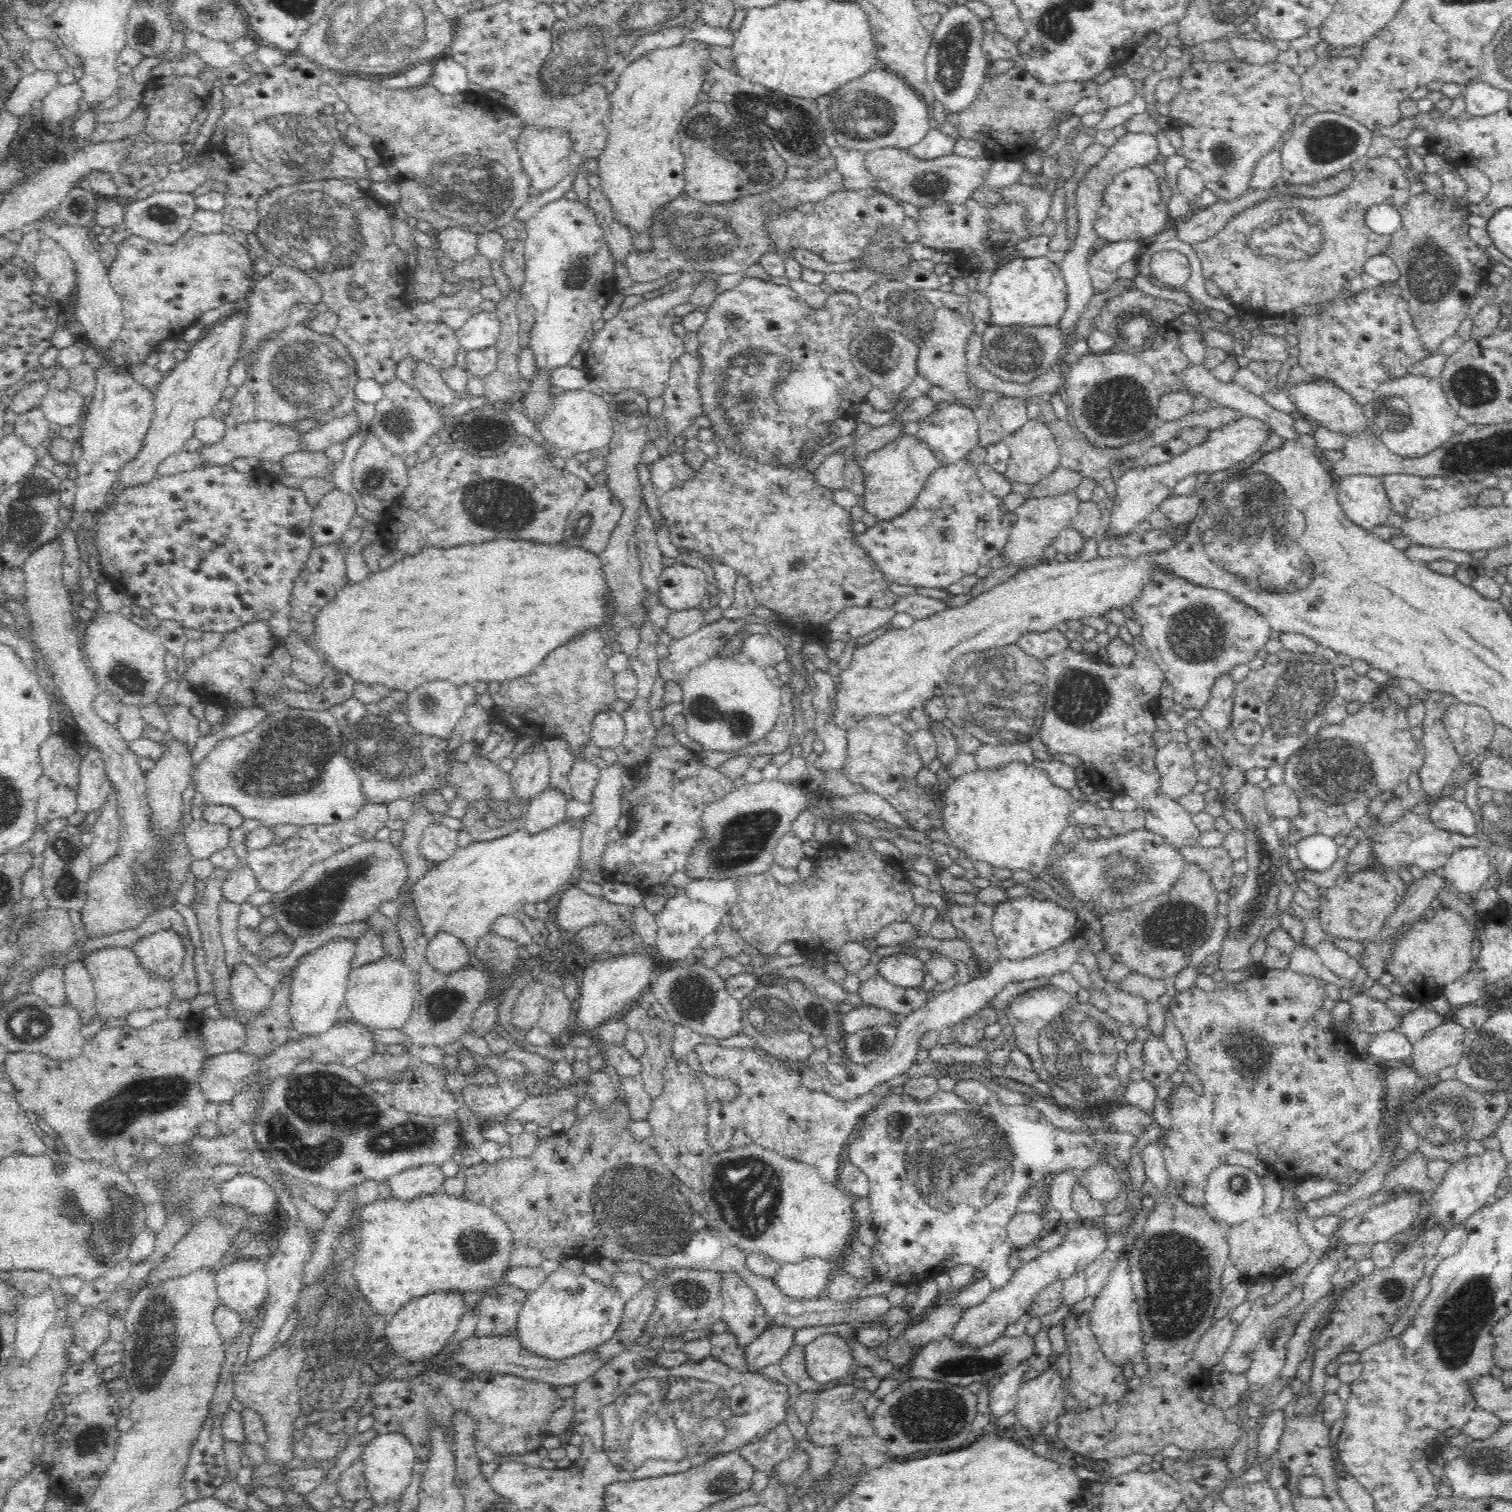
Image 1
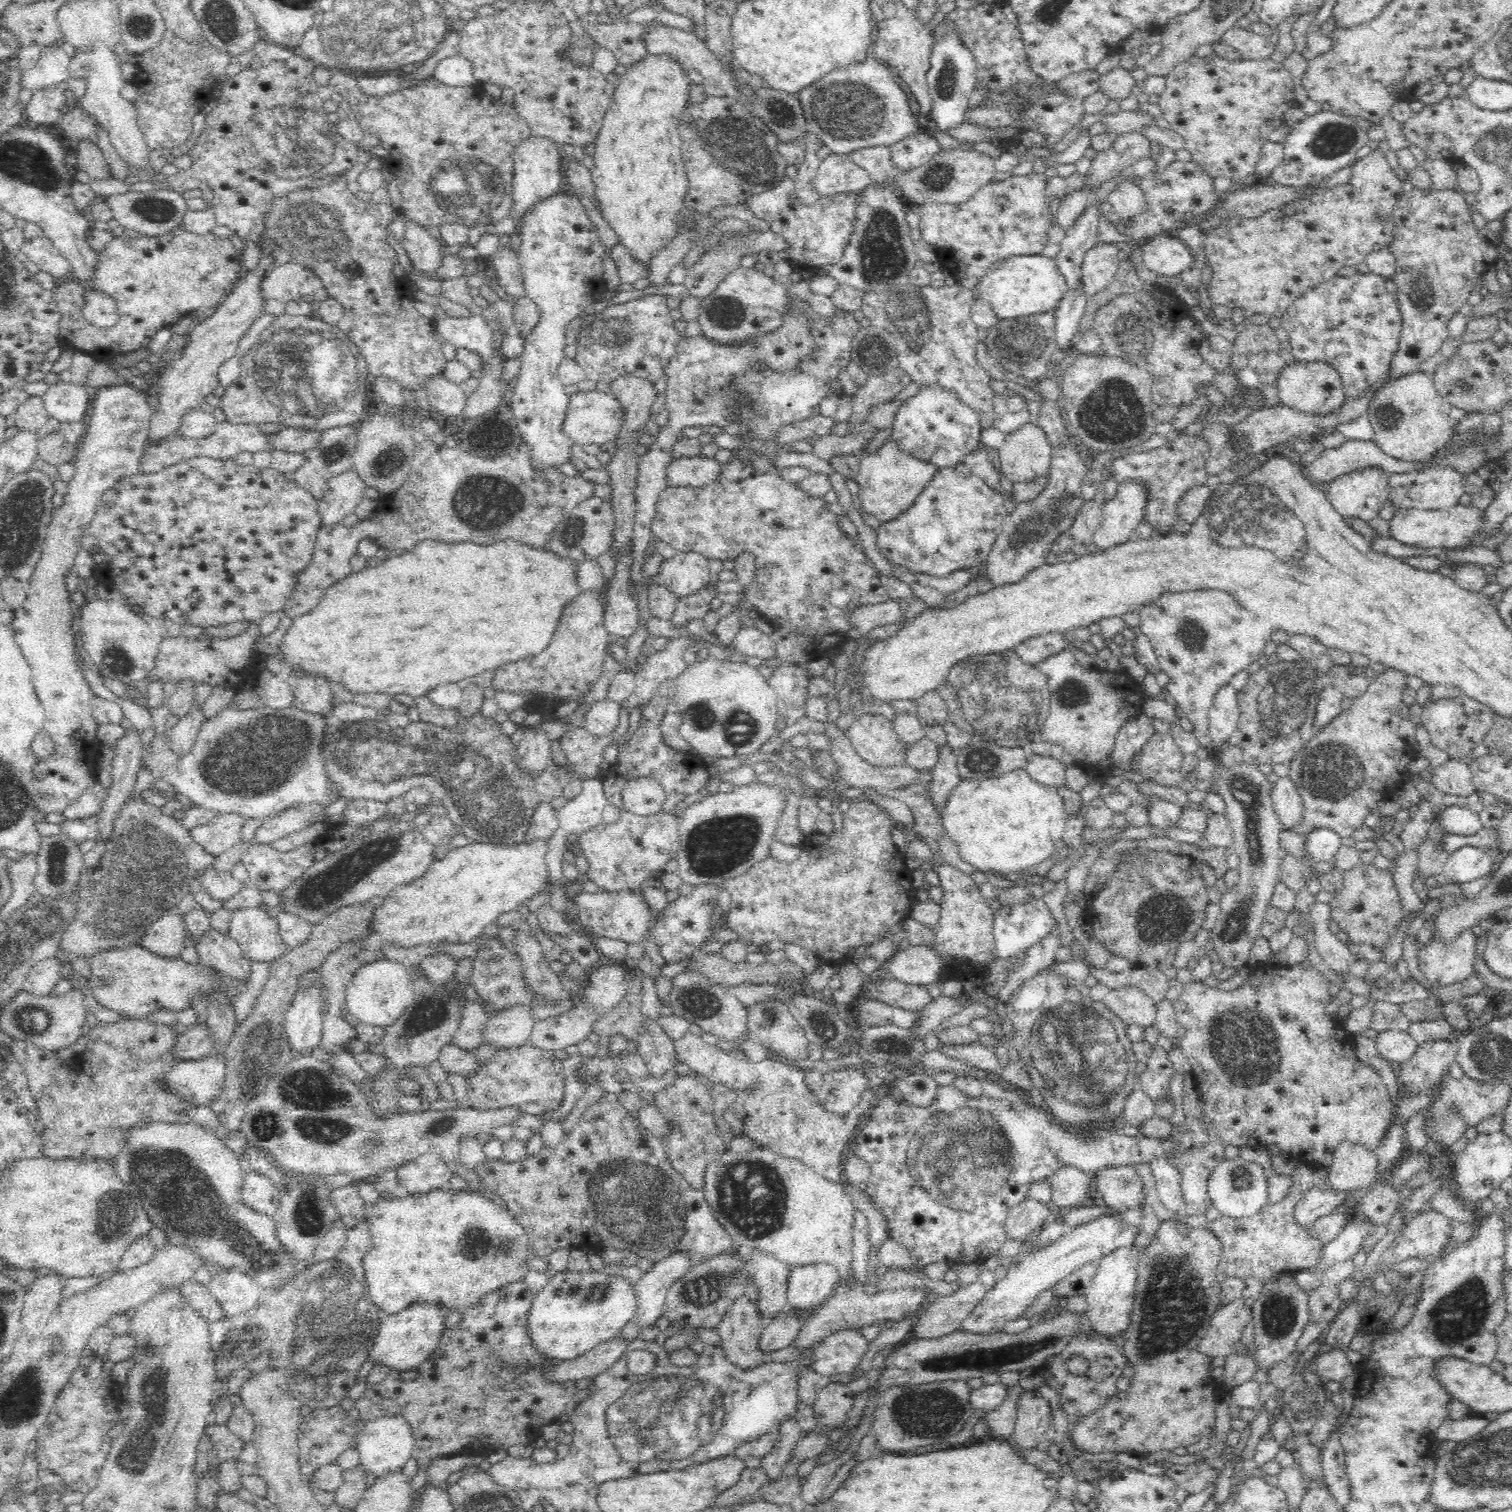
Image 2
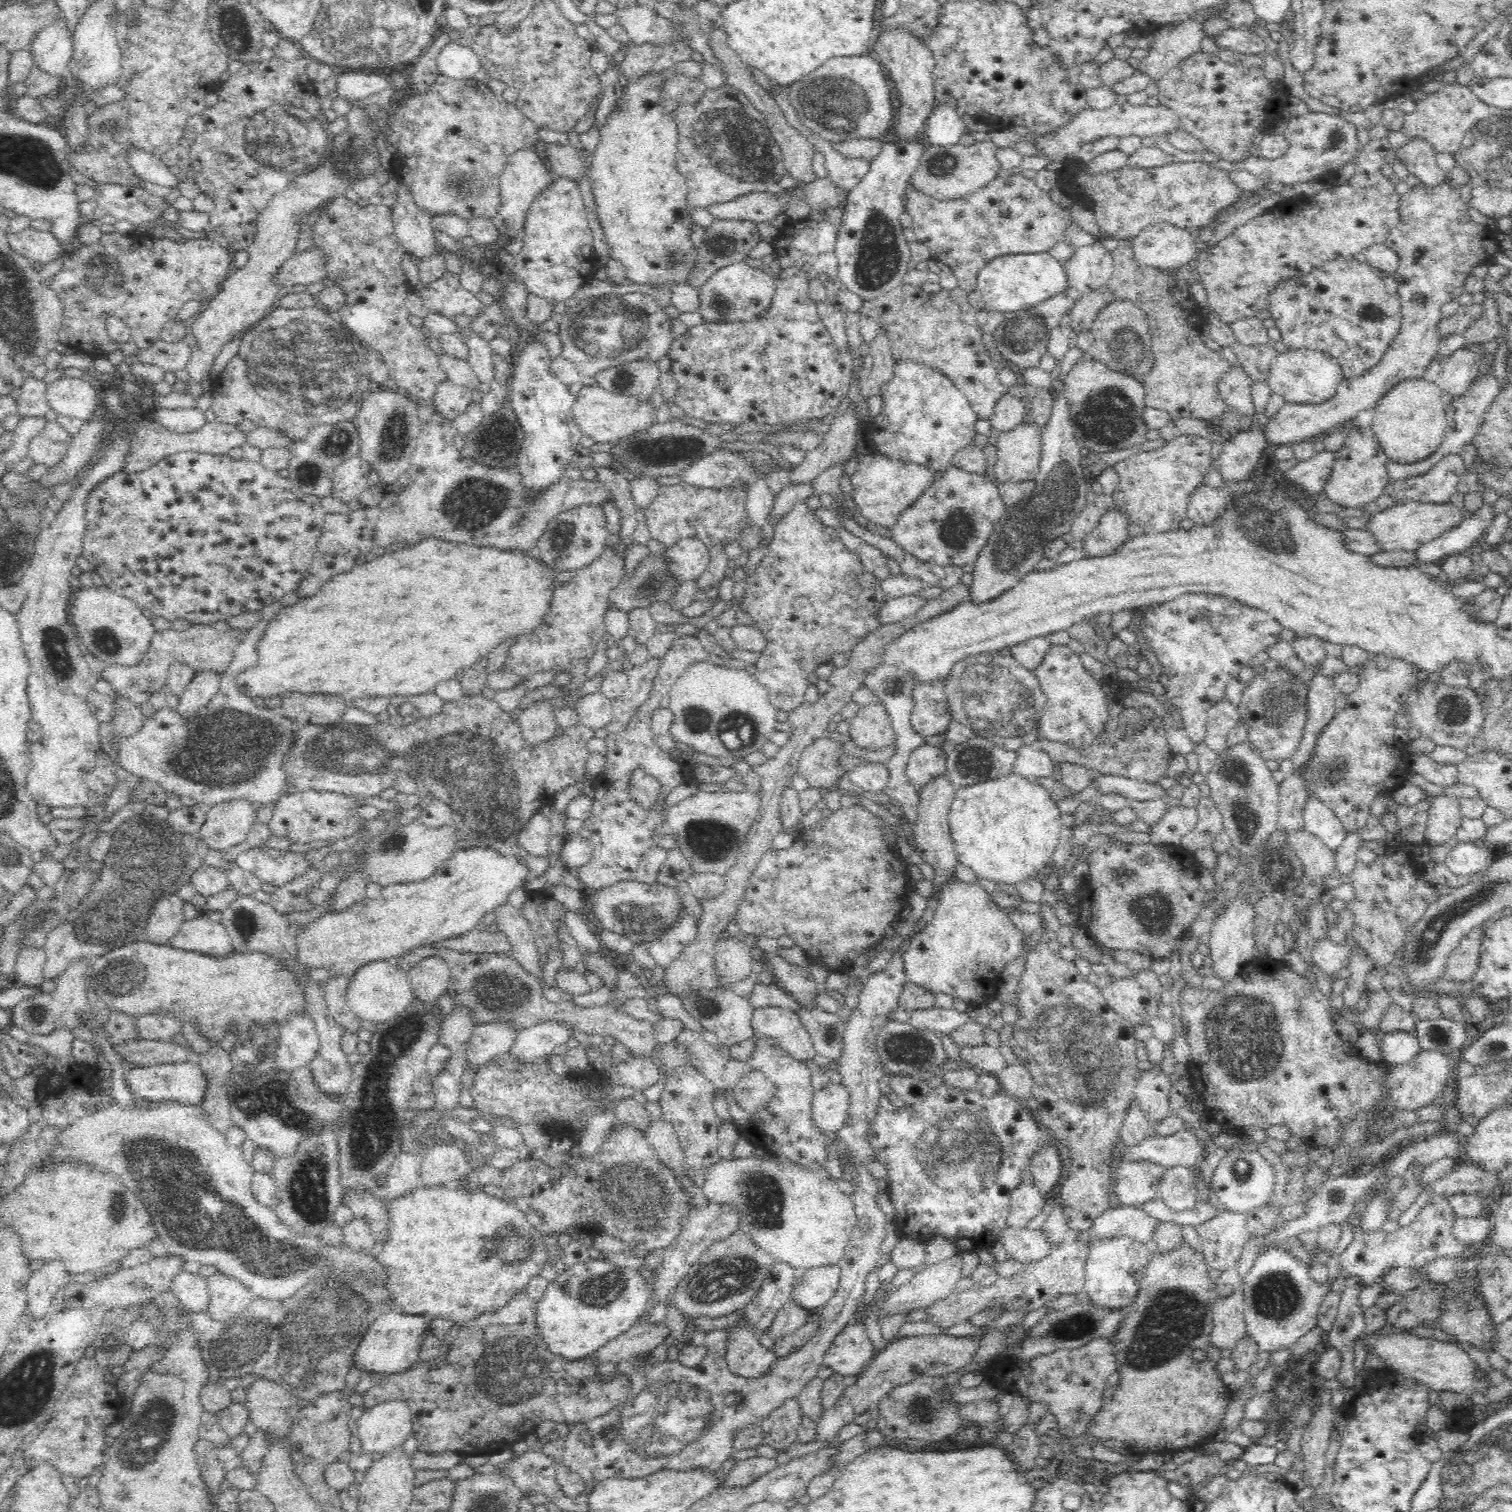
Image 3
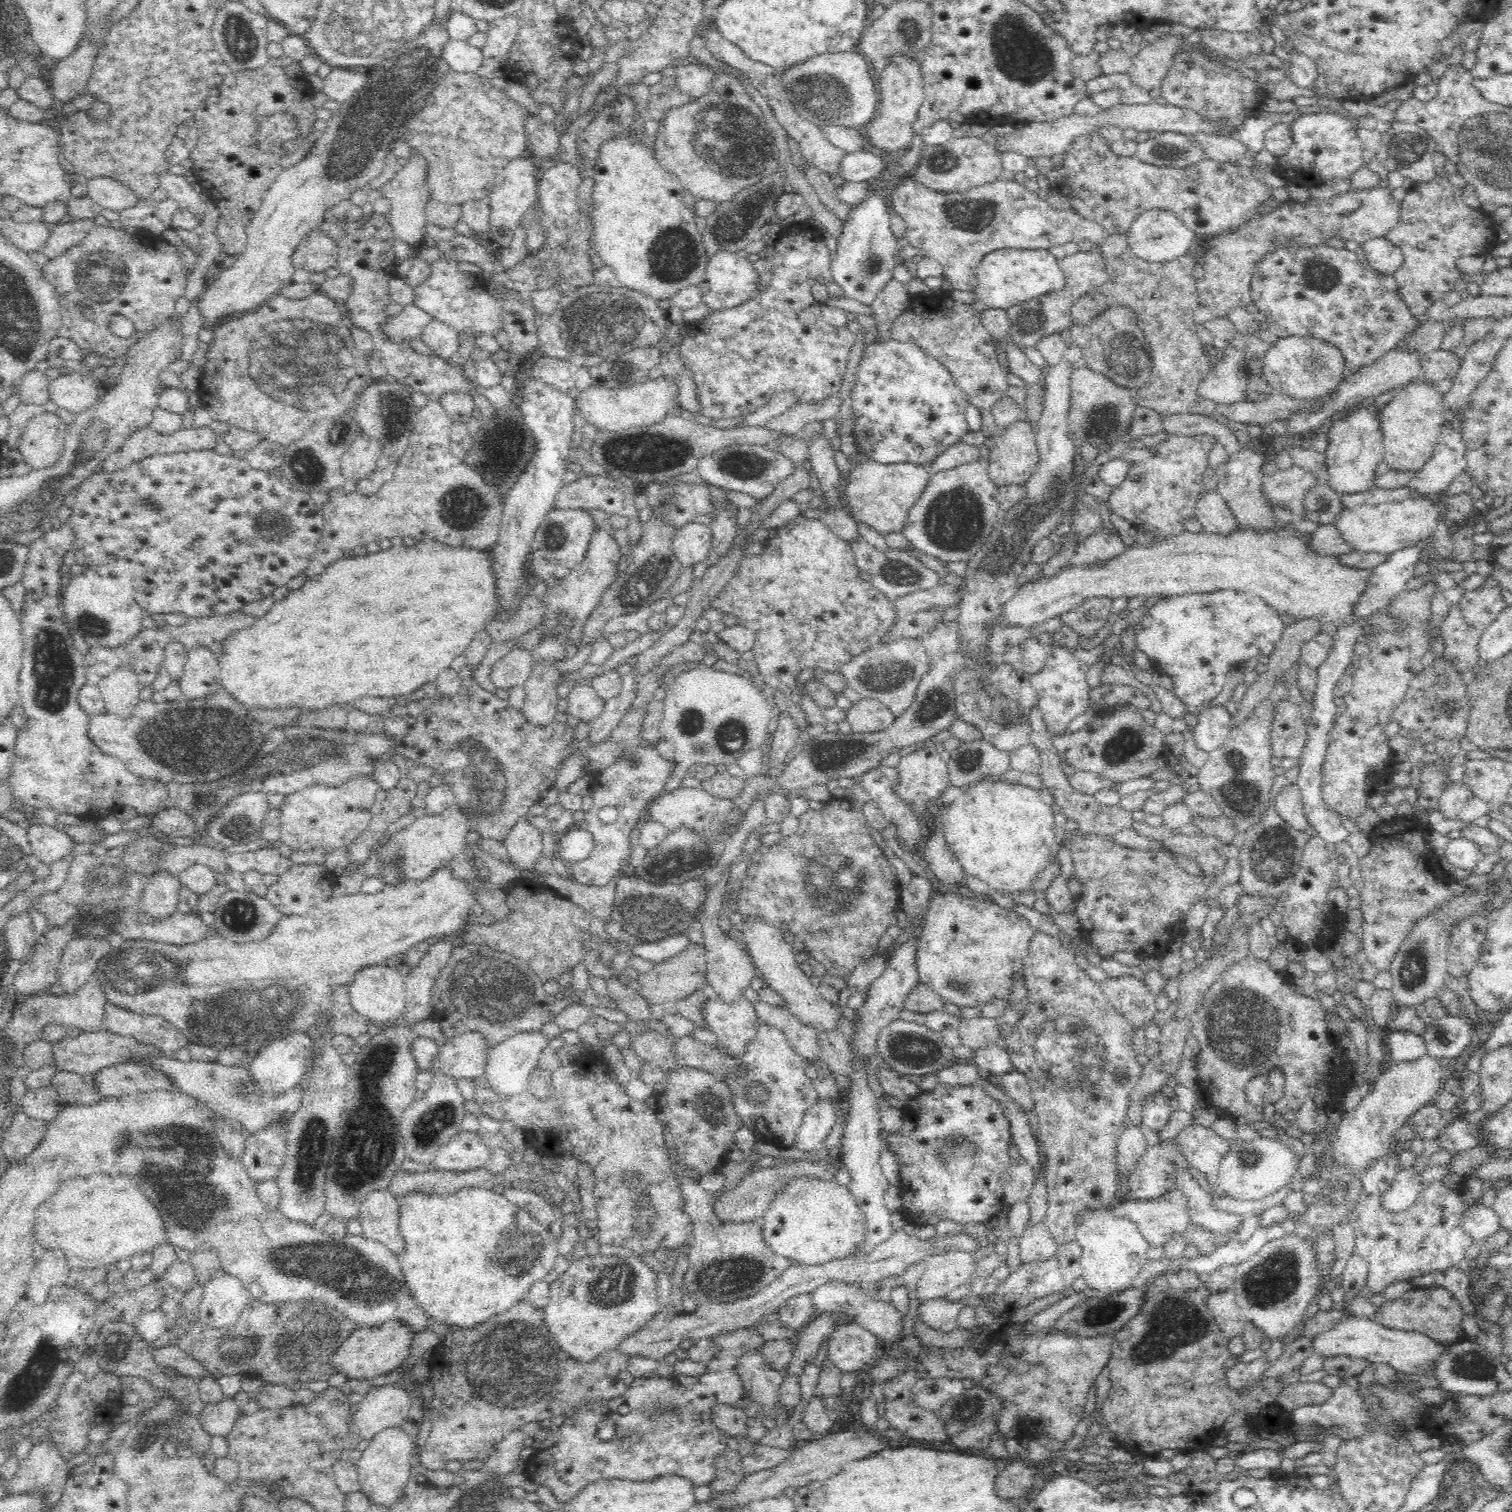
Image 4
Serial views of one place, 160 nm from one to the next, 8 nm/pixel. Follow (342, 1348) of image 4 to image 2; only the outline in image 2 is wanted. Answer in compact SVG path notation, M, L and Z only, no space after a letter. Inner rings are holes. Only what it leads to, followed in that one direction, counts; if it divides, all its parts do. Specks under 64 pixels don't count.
M431 1304L422 1305L420 1308L411 1306L398 1314L387 1314L378 1324L367 1359L374 1365L390 1368L396 1372L410 1371L419 1367L439 1346L440 1336L445 1329L443 1315L444 1311L440 1310L440 1307Z

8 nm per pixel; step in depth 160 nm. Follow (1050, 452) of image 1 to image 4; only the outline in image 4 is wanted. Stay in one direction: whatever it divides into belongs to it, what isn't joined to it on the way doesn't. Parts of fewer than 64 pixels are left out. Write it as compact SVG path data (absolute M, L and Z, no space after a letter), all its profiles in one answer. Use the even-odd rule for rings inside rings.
M1022 418L1009 424L995 438L995 445L990 450L989 476L992 483L1000 488L1004 485L1023 486L1024 482L1036 471L1040 452L1035 439L1035 423Z

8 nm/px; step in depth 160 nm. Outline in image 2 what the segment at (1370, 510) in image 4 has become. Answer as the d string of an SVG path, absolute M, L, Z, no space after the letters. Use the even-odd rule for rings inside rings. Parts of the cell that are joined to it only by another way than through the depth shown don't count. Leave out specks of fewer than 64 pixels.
M1462 504L1450 509L1398 508L1389 521L1389 537L1411 548L1448 550L1466 543L1483 526L1482 514L1482 510Z

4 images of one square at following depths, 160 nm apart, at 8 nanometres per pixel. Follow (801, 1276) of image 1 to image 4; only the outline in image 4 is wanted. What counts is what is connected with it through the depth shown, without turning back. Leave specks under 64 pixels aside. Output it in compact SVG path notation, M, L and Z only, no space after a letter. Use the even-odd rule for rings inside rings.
M829 1282L819 1286L813 1292L815 1310L818 1314L834 1314L837 1316L854 1316L856 1324L876 1335L877 1340L885 1342L885 1349L902 1338L904 1330L904 1314L898 1311L889 1300L876 1300L871 1297L867 1286L848 1283Z

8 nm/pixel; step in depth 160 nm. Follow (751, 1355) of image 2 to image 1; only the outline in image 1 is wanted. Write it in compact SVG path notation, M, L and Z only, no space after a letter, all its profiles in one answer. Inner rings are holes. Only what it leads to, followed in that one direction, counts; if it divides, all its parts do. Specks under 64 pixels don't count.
M724 1273L723 1277L722 1296L725 1305L720 1317L728 1326L728 1334L736 1339L736 1347L746 1352L748 1345L768 1327L769 1319L752 1289L732 1273Z

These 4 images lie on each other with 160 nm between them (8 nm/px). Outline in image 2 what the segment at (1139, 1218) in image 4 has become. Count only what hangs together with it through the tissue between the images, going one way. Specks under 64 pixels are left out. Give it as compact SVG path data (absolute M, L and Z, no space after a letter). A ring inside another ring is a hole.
M1105 1211L1100 1217L1077 1226L1056 1244L1024 1256L1018 1264L1012 1264L1005 1277L988 1289L986 1298L976 1305L966 1320L963 1320L961 1330L986 1334L992 1330L1000 1331L1006 1322L1019 1318L1041 1292L1052 1288L1060 1278L1068 1276L1074 1268L1086 1262L1098 1261L1102 1255L1112 1252L1115 1248L1134 1245L1139 1234L1138 1230L1141 1230L1140 1224L1133 1223L1130 1226L1128 1222L1124 1222L1122 1213L1113 1211Z

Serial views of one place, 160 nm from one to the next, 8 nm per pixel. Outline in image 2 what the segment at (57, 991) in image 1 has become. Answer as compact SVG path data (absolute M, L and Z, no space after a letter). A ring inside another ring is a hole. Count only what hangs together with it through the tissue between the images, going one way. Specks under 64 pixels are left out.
M55 958L40 960L25 977L23 990L33 995L49 996L51 989L61 980L62 969Z

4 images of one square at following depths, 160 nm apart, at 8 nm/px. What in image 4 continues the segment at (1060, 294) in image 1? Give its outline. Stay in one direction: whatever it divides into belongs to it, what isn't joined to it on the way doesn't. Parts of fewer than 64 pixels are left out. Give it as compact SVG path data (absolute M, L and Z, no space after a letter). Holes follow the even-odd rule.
M994 248L982 256L977 269L975 300L988 308L1010 308L1064 286L1059 259L1048 248Z

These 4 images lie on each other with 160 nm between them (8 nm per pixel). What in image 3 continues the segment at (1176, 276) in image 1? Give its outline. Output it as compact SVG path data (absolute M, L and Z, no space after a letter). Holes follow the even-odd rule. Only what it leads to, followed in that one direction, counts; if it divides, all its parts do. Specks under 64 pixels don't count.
M1167 220L1153 221L1131 239L1136 260L1160 269L1178 269L1195 262L1200 247L1195 232Z

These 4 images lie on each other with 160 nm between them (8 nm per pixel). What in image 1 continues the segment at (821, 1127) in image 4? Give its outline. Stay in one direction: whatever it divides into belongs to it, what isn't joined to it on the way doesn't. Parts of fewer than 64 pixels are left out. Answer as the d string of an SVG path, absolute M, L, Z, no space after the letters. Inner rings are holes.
M1076 937L1074 941L1063 943L1057 948L1046 950L1045 952L1022 958L1019 960L1009 960L1000 958L998 961L989 964L989 970L980 975L978 979L970 979L965 984L956 984L951 990L932 995L921 1008L906 1015L900 1026L897 1028L895 1043L889 1048L888 1055L876 1059L872 1062L854 1062L848 1060L845 1063L824 1063L816 1067L820 1075L823 1092L829 1097L844 1103L858 1102L862 1096L871 1092L874 1086L886 1083L894 1076L906 1073L912 1068L916 1061L916 1054L921 1049L921 1039L930 1031L940 1031L946 1027L955 1027L961 1024L966 1018L981 1012L991 1003L994 996L1000 993L1010 982L1021 982L1022 980L1033 980L1042 976L1056 975L1069 971L1071 965L1077 960L1079 946L1084 945L1085 940Z

